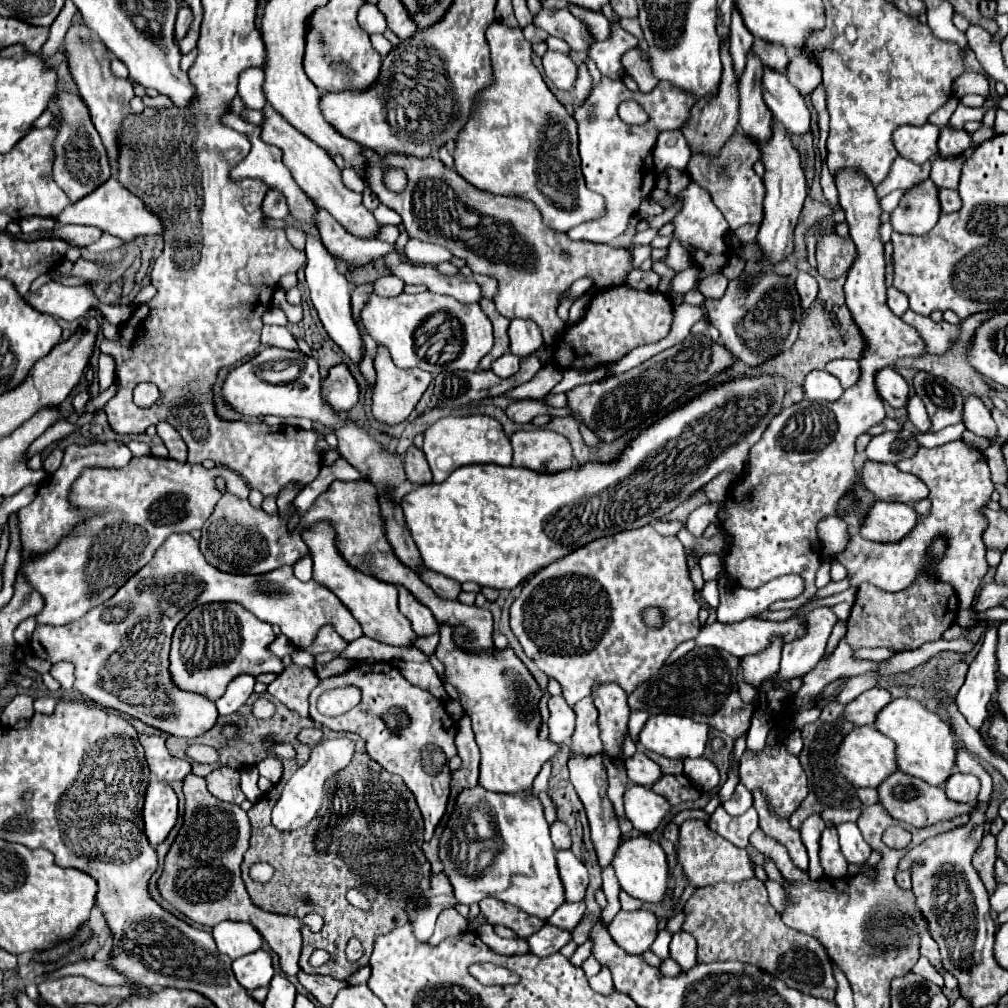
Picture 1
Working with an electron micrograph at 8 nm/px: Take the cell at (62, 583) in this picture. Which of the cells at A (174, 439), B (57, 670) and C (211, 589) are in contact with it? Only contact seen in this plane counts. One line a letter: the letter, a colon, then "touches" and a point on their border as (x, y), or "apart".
A: touches (178, 459)
B: apart
C: touches (118, 589)

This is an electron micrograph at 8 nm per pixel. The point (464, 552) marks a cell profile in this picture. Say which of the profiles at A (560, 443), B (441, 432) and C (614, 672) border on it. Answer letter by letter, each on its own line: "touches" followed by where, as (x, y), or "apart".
A: touches (540, 471)
B: touches (469, 464)
C: touches (584, 545)

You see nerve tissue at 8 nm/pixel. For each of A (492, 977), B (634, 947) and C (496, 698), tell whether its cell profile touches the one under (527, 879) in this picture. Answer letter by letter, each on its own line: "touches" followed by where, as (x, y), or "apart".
A: apart
B: apart
C: touches (501, 792)

